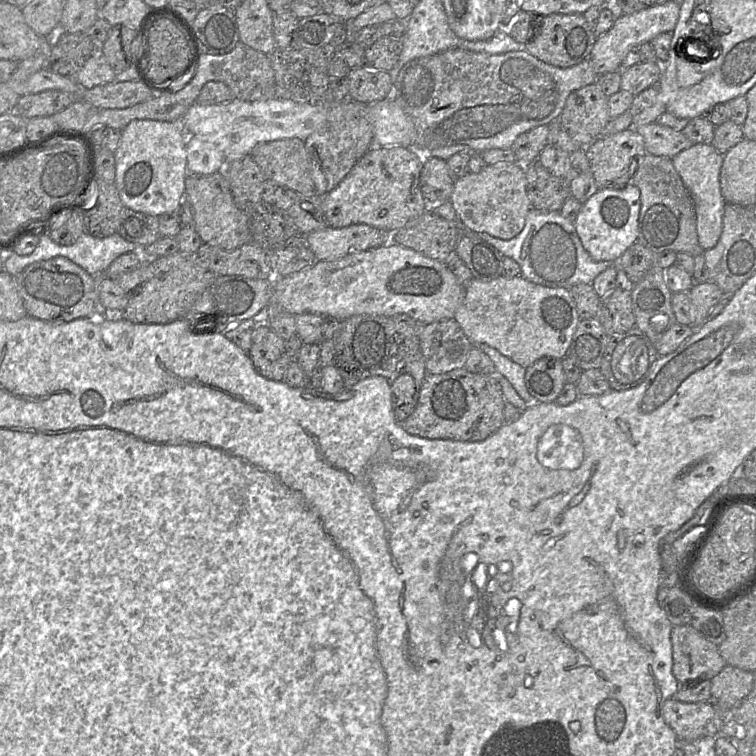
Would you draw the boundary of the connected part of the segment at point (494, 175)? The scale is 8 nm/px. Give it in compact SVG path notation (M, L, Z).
M510 162L486 164L478 173L455 178L450 202L466 231L510 240L522 231L530 211L524 165Z

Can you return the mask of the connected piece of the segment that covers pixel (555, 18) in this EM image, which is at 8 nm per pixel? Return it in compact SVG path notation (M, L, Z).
M554 13L542 17L539 28L532 39L524 45L524 49L542 62L559 68L568 68L589 58L596 38L583 14Z

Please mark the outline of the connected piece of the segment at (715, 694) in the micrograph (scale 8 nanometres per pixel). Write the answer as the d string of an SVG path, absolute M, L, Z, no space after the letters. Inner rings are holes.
M726 665L710 681L710 701L714 706L732 708L738 706L752 690L754 673Z

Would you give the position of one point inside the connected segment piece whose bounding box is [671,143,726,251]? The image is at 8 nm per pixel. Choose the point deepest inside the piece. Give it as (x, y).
(698, 166)

